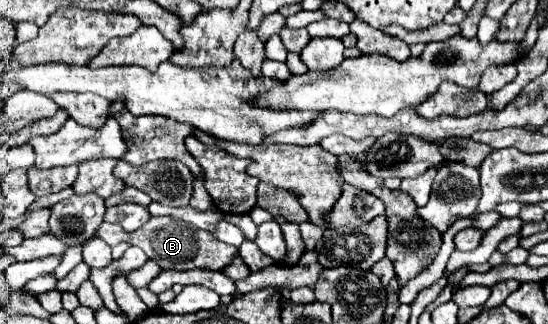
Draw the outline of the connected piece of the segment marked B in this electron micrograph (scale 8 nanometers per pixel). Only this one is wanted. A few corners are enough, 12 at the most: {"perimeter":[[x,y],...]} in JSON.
{"perimeter":[[153,216],[125,234],[103,222],[109,246],[129,242],[165,270],[223,270],[239,252],[209,232]]}

